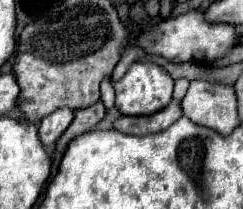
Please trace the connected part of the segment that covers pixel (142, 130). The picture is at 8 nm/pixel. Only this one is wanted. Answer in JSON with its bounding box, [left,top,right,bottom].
[114,100,182,134]

